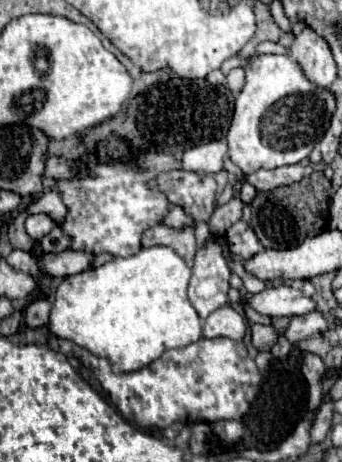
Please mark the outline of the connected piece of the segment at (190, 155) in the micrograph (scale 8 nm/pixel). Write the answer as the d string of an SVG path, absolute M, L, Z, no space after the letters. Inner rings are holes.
M208 141L184 151L180 163L186 171L204 171L204 173L218 173L222 171L222 163L226 157L226 143L222 141Z

